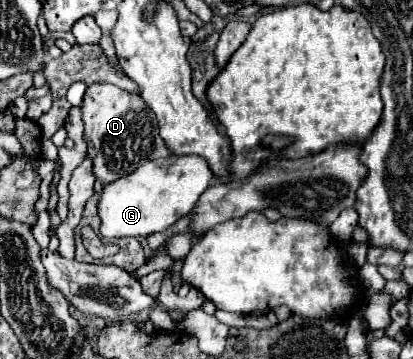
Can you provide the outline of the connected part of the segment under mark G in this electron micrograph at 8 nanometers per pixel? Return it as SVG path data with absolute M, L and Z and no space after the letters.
M178 157L154 159L138 167L134 173L108 183L100 197L100 233L104 237L146 237L156 231L164 231L182 215L188 215L200 195L210 187L214 173L202 157Z

